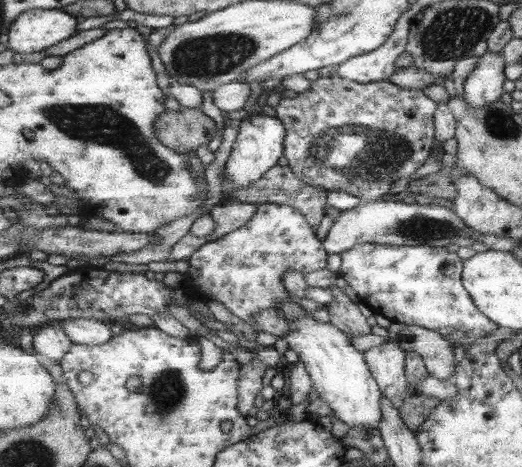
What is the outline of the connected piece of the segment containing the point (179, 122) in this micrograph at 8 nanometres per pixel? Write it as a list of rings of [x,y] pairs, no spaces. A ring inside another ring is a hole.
[[[181,107],[180,111],[167,110],[155,122],[157,137],[179,153],[186,154],[208,144],[215,132],[216,122],[200,109]]]

